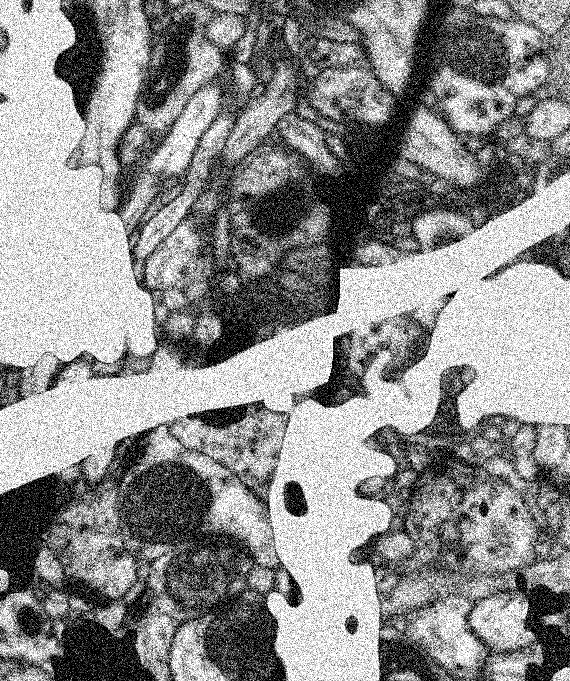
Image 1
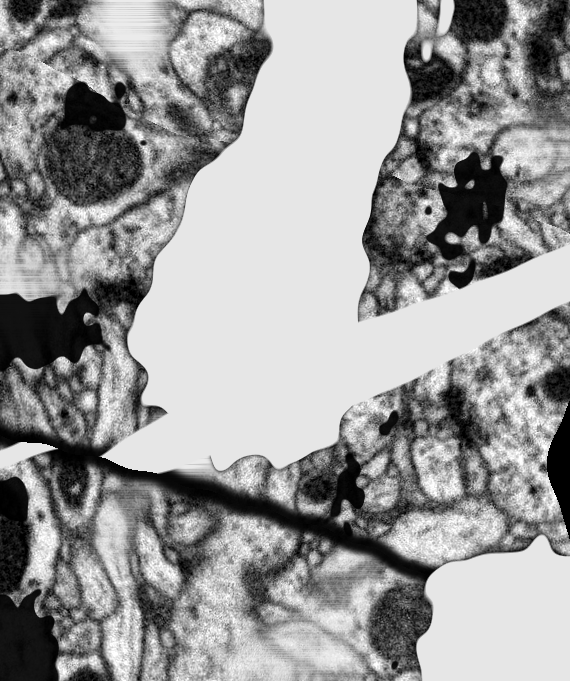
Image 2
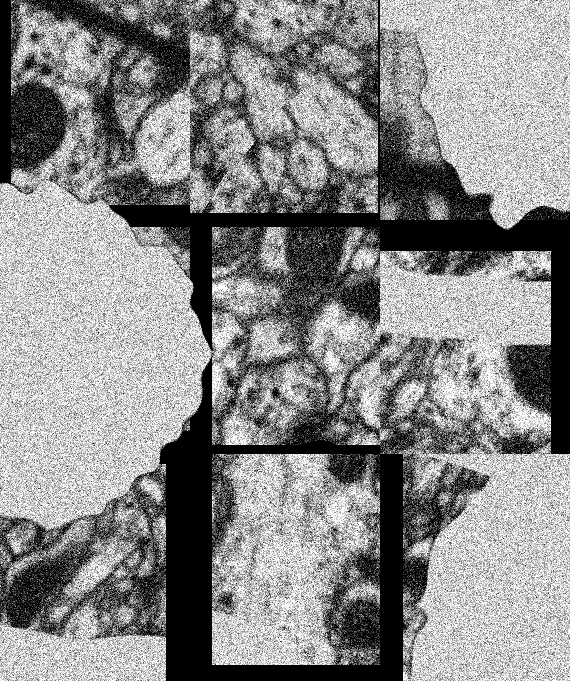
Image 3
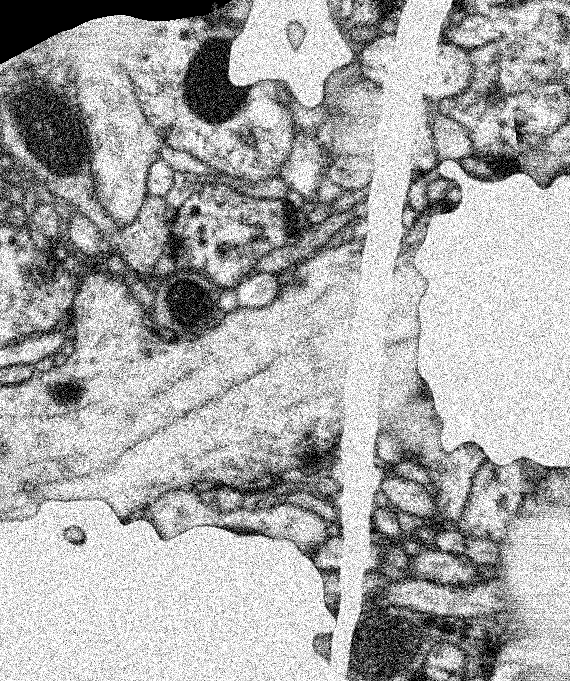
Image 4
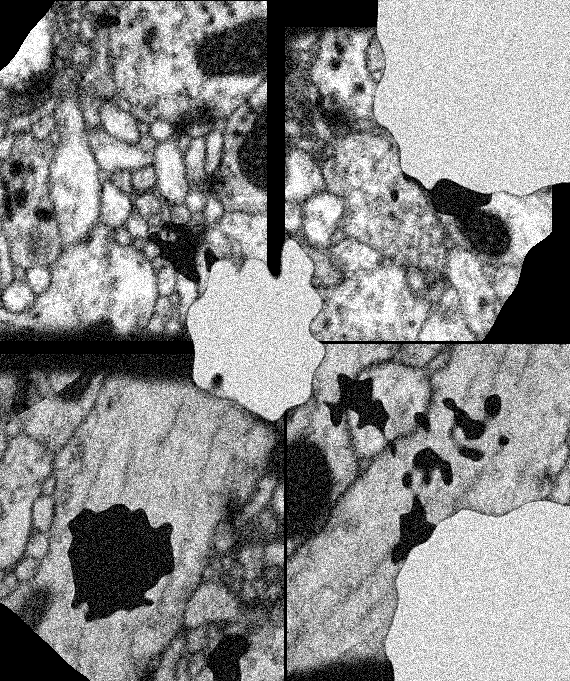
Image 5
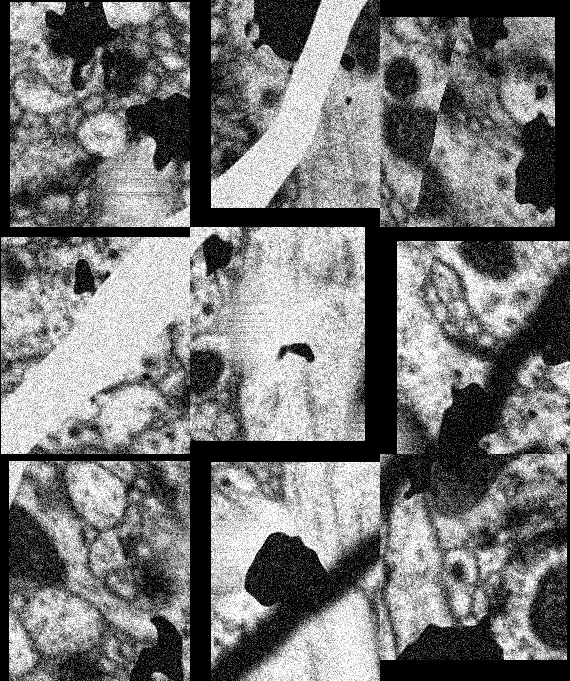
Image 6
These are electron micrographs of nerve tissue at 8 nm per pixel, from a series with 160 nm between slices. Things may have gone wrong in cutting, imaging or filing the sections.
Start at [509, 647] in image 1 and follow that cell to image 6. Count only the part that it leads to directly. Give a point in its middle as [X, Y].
[98, 497]

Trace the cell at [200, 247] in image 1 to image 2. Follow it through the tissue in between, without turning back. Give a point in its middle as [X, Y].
[87, 365]

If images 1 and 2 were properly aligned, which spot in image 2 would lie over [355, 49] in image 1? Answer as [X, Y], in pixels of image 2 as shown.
[255, 617]

